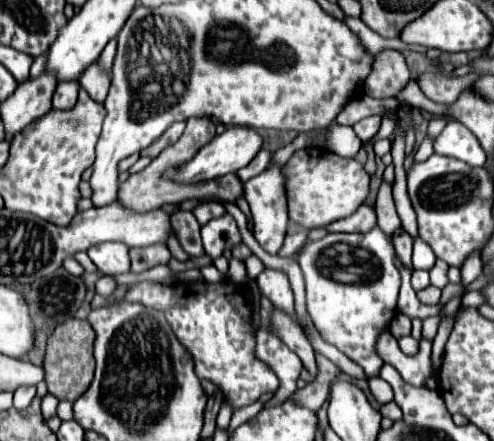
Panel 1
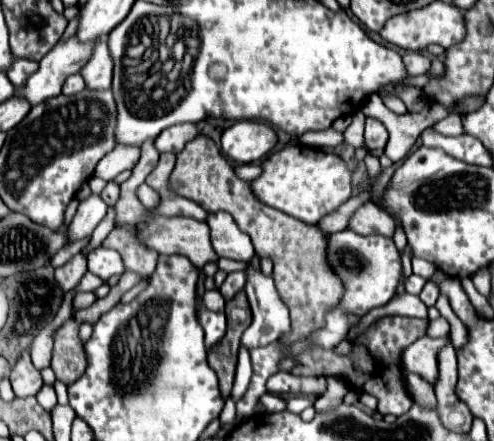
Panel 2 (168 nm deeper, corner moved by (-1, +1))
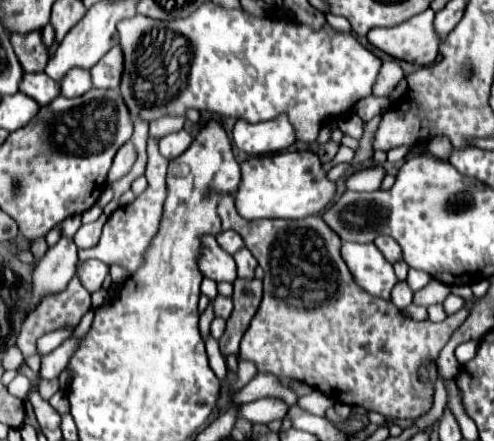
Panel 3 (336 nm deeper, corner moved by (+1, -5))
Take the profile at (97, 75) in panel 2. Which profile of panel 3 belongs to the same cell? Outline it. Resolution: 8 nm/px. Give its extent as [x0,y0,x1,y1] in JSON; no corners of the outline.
[91,46,123,90]

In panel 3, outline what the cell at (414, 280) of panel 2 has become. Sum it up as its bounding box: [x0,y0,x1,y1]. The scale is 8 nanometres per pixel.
[391,282,413,310]

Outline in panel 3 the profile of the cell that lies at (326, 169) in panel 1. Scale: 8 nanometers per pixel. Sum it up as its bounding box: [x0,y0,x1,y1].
[235,152,335,220]

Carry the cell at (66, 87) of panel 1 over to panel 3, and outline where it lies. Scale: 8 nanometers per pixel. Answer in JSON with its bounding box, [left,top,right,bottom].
[61,70,93,98]

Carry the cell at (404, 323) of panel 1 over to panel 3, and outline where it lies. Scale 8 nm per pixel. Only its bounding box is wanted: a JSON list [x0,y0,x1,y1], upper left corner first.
[219,194,471,420]

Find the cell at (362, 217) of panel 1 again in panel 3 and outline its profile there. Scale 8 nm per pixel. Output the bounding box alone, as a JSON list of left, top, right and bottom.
[375,236,401,264]

